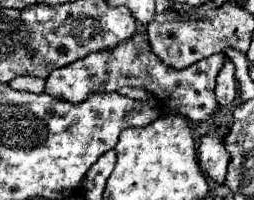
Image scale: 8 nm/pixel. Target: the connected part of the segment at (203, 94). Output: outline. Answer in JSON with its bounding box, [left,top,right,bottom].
[44,34,228,122]

